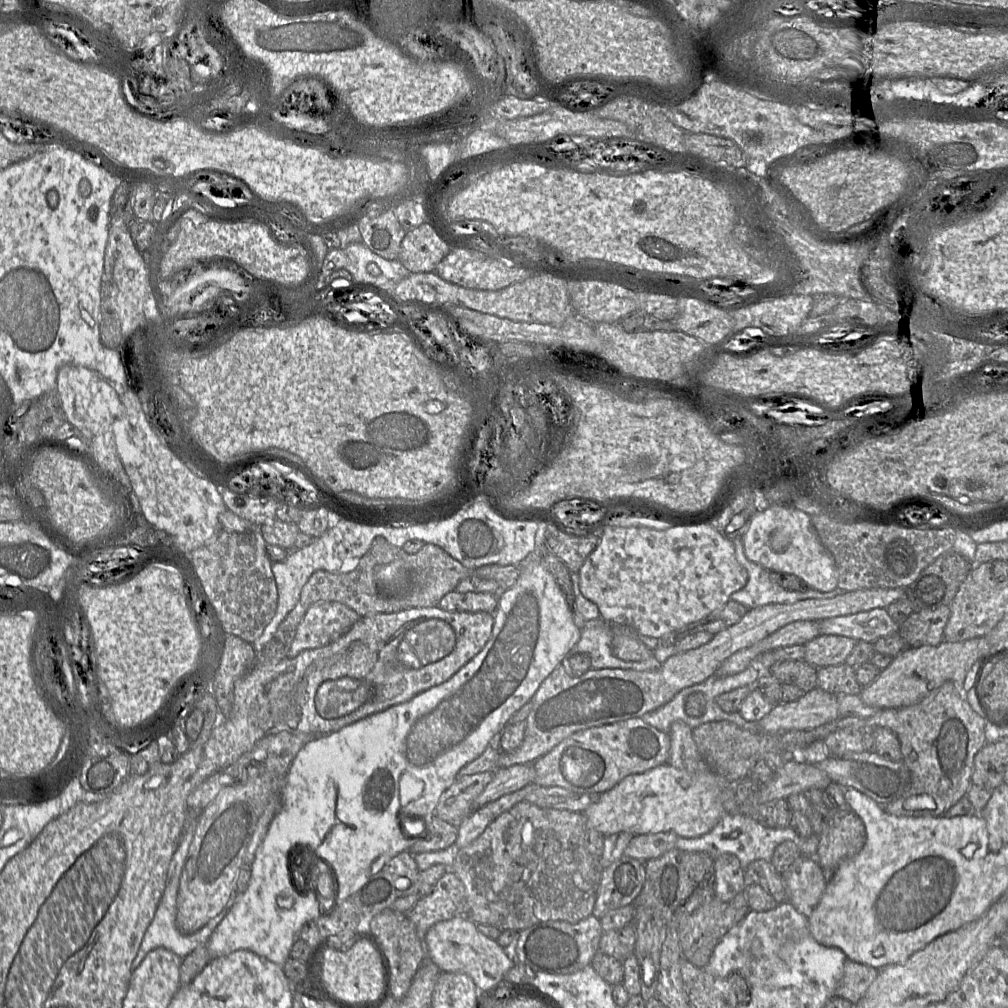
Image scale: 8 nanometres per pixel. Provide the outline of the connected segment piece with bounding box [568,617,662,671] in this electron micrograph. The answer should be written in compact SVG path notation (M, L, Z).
M598 620L581 621L581 636L568 656L586 654L591 659L591 669L632 669L636 671L652 671L660 667L655 657L647 661L624 661L616 657L611 648L612 624Z

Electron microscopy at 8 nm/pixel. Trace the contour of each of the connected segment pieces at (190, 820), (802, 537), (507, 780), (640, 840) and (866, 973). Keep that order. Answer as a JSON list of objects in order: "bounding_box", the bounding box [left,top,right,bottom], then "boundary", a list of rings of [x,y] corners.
[{"bounding_box":[131,809,228,971],"boundary":[[[189,809],[189,813],[186,819],[185,832],[183,833],[180,839],[179,845],[173,854],[173,857],[171,859],[168,868],[163,895],[157,906],[154,918],[149,924],[143,936],[137,955],[132,962],[131,971],[135,970],[141,964],[145,956],[150,951],[156,948],[168,949],[173,953],[175,953],[176,955],[178,955],[179,957],[181,957],[182,959],[185,958],[187,955],[192,953],[197,947],[206,945],[210,936],[212,935],[212,933],[214,932],[218,924],[223,920],[223,918],[226,916],[228,912],[228,909],[224,909],[217,916],[212,918],[204,927],[202,927],[200,930],[190,935],[184,935],[180,933],[175,924],[176,915],[177,915],[177,900],[178,900],[180,877],[185,861],[188,856],[189,847],[193,840],[201,813],[202,812],[191,812]]]},{"bounding_box":[742,506,838,592],"boundary":[[[771,506],[756,513],[742,541],[746,557],[769,572],[797,576],[820,592],[830,592],[837,587],[838,571],[833,557],[821,543],[810,516],[799,509]]]},{"bounding_box":[473,763,534,811],"boundary":[[[533,763],[515,764],[494,771],[494,777],[473,803],[473,811],[485,806],[503,795],[521,790],[534,783]]]},{"bounding_box":[624,833,676,863],"boundary":[[[663,833],[639,834],[631,839],[624,855],[644,863],[660,857],[673,848],[676,848],[673,835]]]},{"bounding_box":[835,958,878,1005],"boundary":[[[847,958],[844,964],[844,974],[835,991],[835,997],[843,998],[855,1005],[864,997],[878,972],[876,968]]]}]

